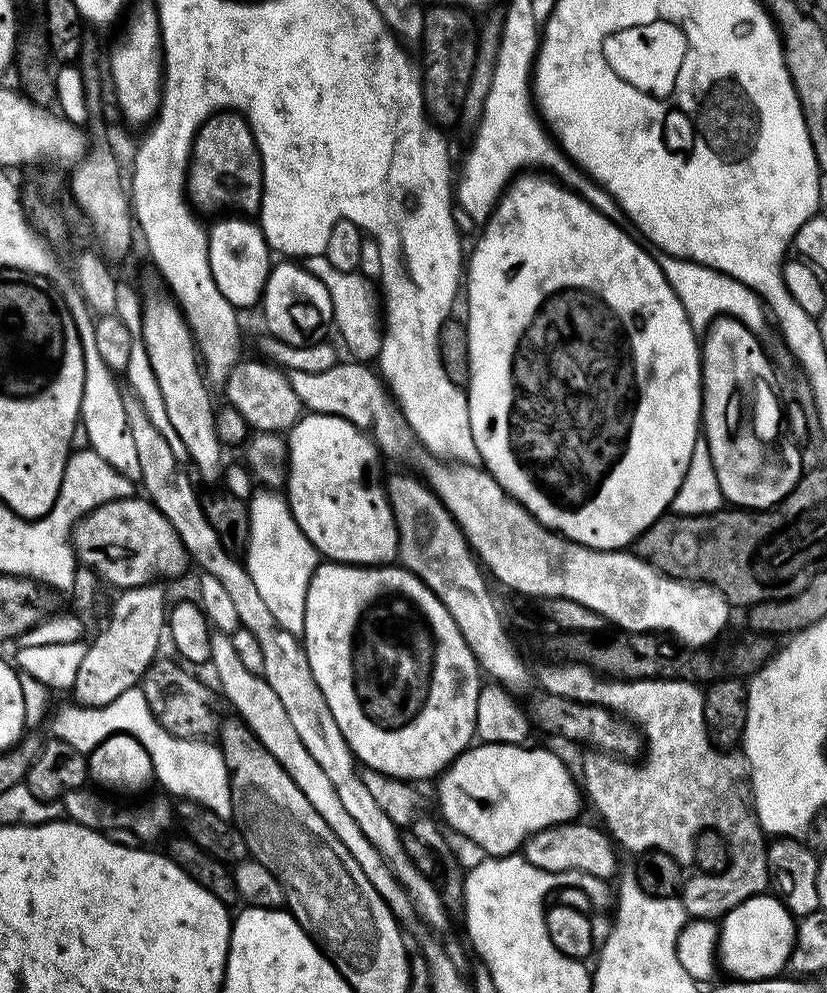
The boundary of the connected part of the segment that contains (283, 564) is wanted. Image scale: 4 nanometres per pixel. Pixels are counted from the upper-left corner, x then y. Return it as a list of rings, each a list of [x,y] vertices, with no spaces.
[[[256,490],[252,496],[252,501],[247,501],[246,515],[248,517],[248,533],[250,534],[250,542],[246,549],[246,567],[250,578],[258,578],[262,574],[278,574],[280,576],[280,584],[262,584],[260,588],[308,588],[310,586],[310,578],[316,572],[318,563],[318,553],[316,547],[310,542],[310,538],[306,538],[306,534],[302,534],[302,530],[298,526],[298,522],[294,518],[294,514],[290,510],[287,499],[279,491],[276,490]]]

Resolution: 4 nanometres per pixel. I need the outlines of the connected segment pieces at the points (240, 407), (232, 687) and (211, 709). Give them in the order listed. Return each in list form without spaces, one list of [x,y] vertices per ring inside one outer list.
[[[267,362],[259,363],[239,363],[234,366],[234,370],[230,370],[228,379],[222,385],[222,391],[228,395],[227,407],[242,414],[249,429],[256,432],[287,433],[300,420],[302,402],[298,394],[290,391],[287,375],[281,369]]]
[[[213,631],[210,638],[210,664],[213,664],[218,682],[227,700],[238,712],[236,714],[239,719],[262,742],[265,750],[273,754],[275,760],[290,774],[295,785],[313,803],[314,810],[322,815],[326,824],[330,826],[334,834],[338,835],[351,856],[361,857],[360,844],[365,843],[362,830],[359,829],[354,818],[347,813],[342,800],[338,798],[337,791],[334,790],[333,783],[330,782],[330,778],[326,777],[326,772],[310,756],[310,752],[302,744],[301,738],[295,733],[294,726],[291,725],[290,718],[287,717],[286,710],[283,709],[282,702],[278,699],[278,694],[270,689],[270,684],[264,677],[257,673],[255,675],[246,668],[233,642],[224,633]]]
[[[162,658],[152,661],[142,679],[146,702],[156,721],[170,734],[183,740],[204,740],[215,737],[222,720],[216,717],[216,708],[212,705],[212,692],[198,677],[191,676],[187,672],[189,669],[183,663],[180,664]]]

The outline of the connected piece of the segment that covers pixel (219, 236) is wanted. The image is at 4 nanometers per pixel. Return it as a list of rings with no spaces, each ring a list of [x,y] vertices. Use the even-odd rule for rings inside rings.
[[[232,214],[229,220],[220,220],[208,232],[208,248],[206,247],[206,272],[216,283],[220,291],[219,299],[232,305],[237,310],[248,308],[251,304],[259,305],[262,300],[264,284],[268,281],[270,249],[264,239],[264,231],[259,223]]]

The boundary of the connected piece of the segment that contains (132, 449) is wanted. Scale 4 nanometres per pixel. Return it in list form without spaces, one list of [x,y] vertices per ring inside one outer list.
[[[78,327],[78,342],[82,342],[82,362],[84,363],[84,381],[82,382],[82,402],[80,403],[80,422],[82,436],[88,439],[87,447],[106,458],[118,474],[133,482],[142,481],[142,462],[138,458],[138,446],[134,446],[134,434],[126,418],[124,392],[116,385],[117,375],[109,370],[98,355],[98,346],[94,343],[94,327]]]

